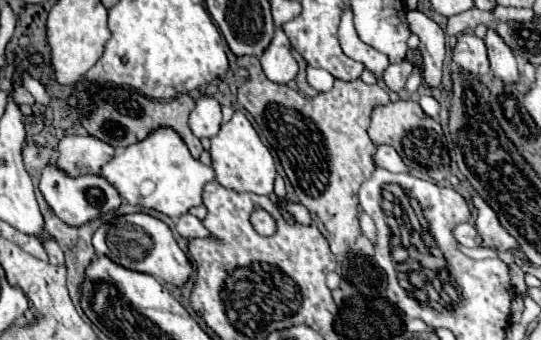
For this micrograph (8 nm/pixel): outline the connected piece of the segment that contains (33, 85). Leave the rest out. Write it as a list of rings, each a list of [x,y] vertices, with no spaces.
[[[28,72],[22,76],[22,82],[24,82],[24,86],[30,90],[30,94],[36,98],[36,102],[44,102],[46,104],[46,94],[42,94],[44,92],[44,88],[42,88],[42,84],[38,82],[38,80],[34,80]]]

